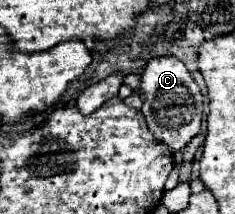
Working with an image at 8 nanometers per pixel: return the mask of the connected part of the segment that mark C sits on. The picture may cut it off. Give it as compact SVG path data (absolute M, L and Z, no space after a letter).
M156 57L150 59L142 73L140 97L144 101L142 113L146 117L148 129L160 141L164 141L172 151L180 151L190 143L192 137L200 131L204 115L204 97L200 87L192 79L192 73L176 57Z

